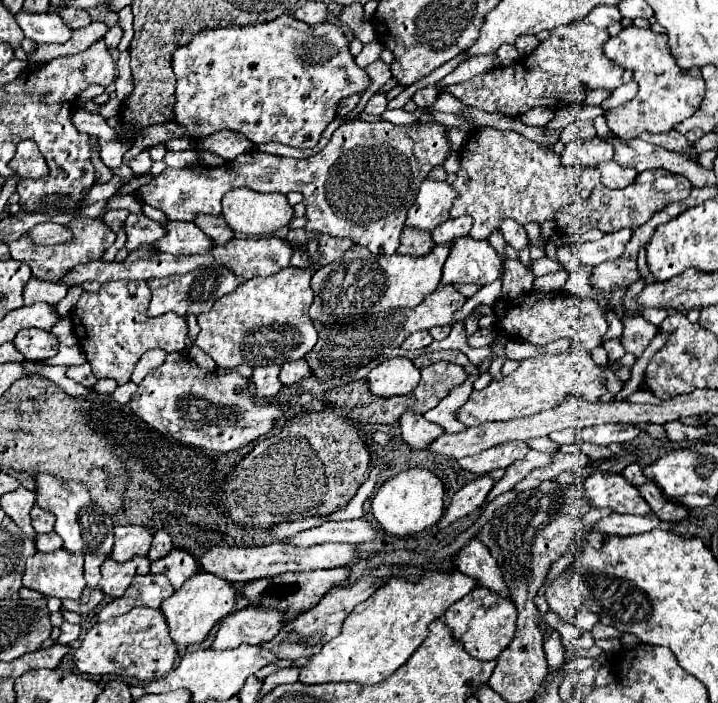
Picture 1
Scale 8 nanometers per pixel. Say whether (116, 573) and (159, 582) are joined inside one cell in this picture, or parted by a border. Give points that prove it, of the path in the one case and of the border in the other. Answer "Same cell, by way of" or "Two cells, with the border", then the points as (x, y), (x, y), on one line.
Two cells, with the border (114, 599), (121, 599), (125, 595), (125, 592), (128, 591), (135, 576), (147, 575), (150, 572)

